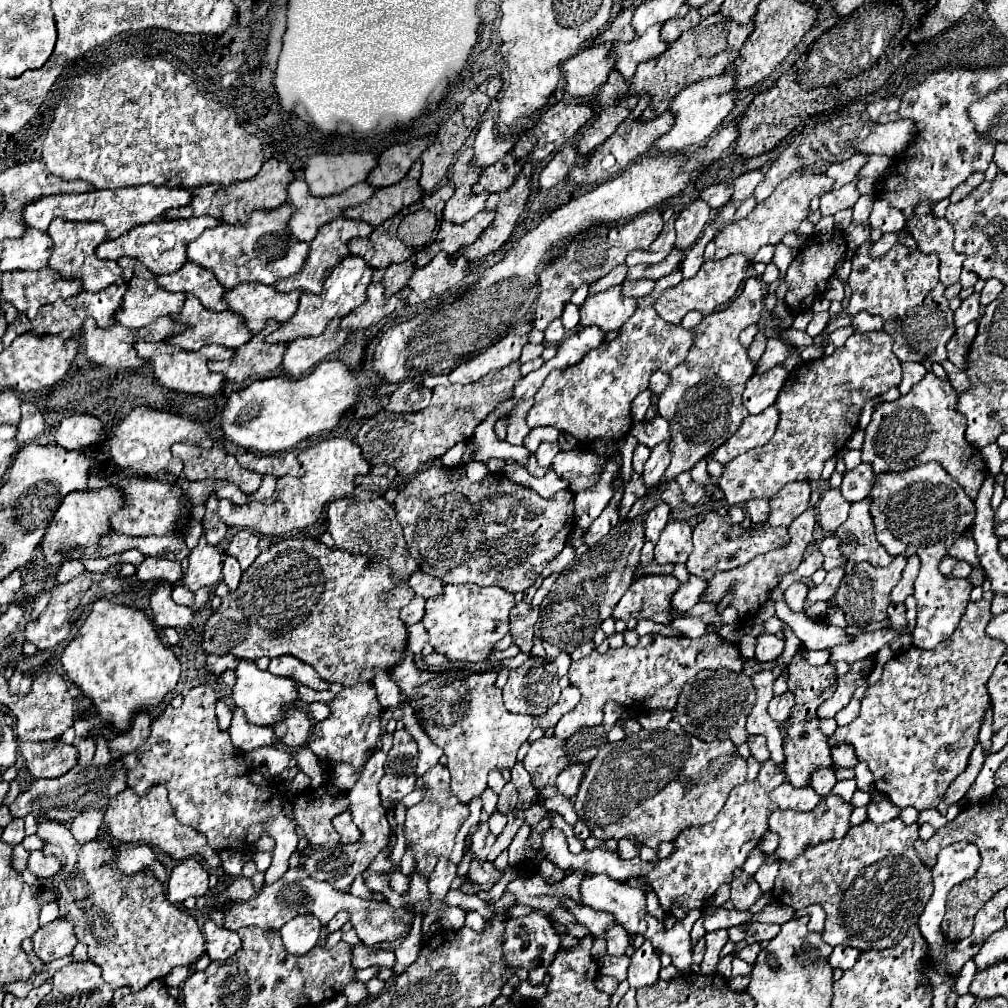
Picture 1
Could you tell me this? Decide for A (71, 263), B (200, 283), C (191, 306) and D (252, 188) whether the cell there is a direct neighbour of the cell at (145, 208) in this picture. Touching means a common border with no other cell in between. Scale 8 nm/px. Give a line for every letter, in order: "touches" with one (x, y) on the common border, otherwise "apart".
A: touches (79, 221)
B: apart
C: apart
D: touches (180, 207)

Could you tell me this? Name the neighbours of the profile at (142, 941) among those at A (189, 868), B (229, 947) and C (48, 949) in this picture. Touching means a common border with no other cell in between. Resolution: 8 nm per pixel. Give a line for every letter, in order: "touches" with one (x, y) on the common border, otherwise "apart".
A: touches (168, 898)
B: touches (203, 938)
C: touches (72, 926)

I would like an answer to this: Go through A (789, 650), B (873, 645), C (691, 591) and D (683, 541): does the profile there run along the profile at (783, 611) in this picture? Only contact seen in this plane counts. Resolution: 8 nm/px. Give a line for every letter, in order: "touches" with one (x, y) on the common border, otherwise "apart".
A: touches (794, 633)
B: touches (842, 644)
C: apart
D: apart

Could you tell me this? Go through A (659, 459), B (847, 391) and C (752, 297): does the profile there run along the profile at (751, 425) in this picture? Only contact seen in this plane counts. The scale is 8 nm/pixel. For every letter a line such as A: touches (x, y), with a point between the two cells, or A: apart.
A: apart
B: touches (763, 444)
C: touches (730, 437)

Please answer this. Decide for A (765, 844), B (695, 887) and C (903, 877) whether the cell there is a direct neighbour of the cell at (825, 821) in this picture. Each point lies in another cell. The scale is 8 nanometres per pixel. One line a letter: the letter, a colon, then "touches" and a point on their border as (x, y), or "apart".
A: touches (778, 838)
B: touches (769, 817)
C: touches (816, 844)

